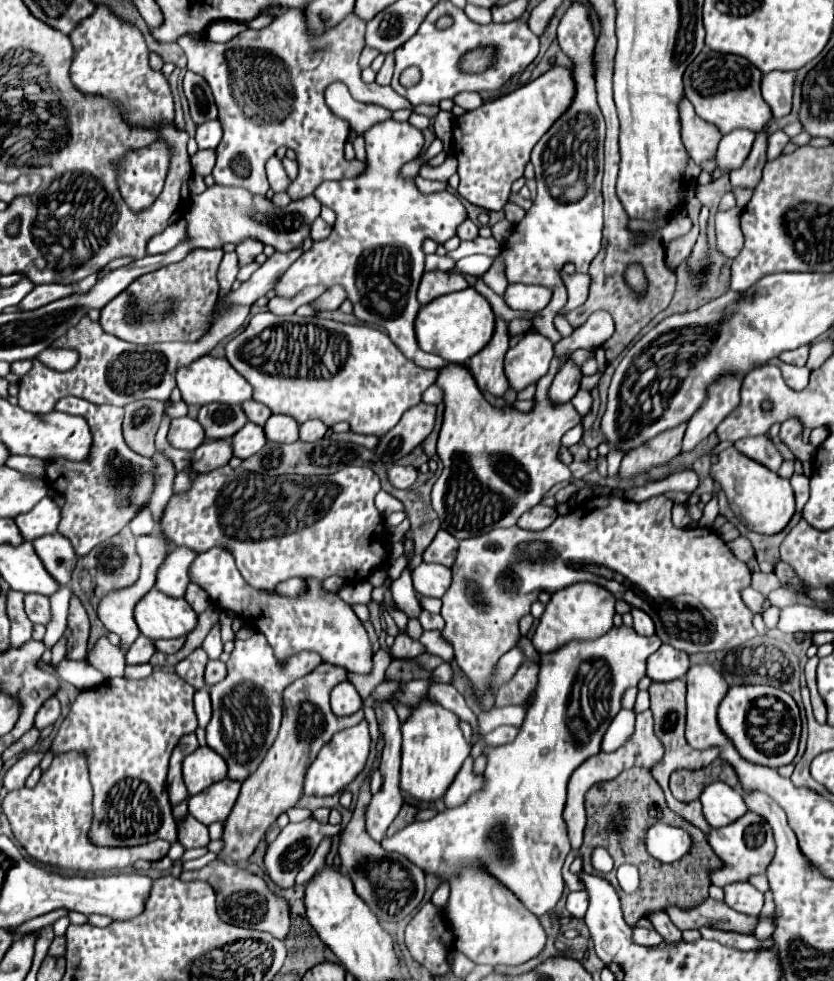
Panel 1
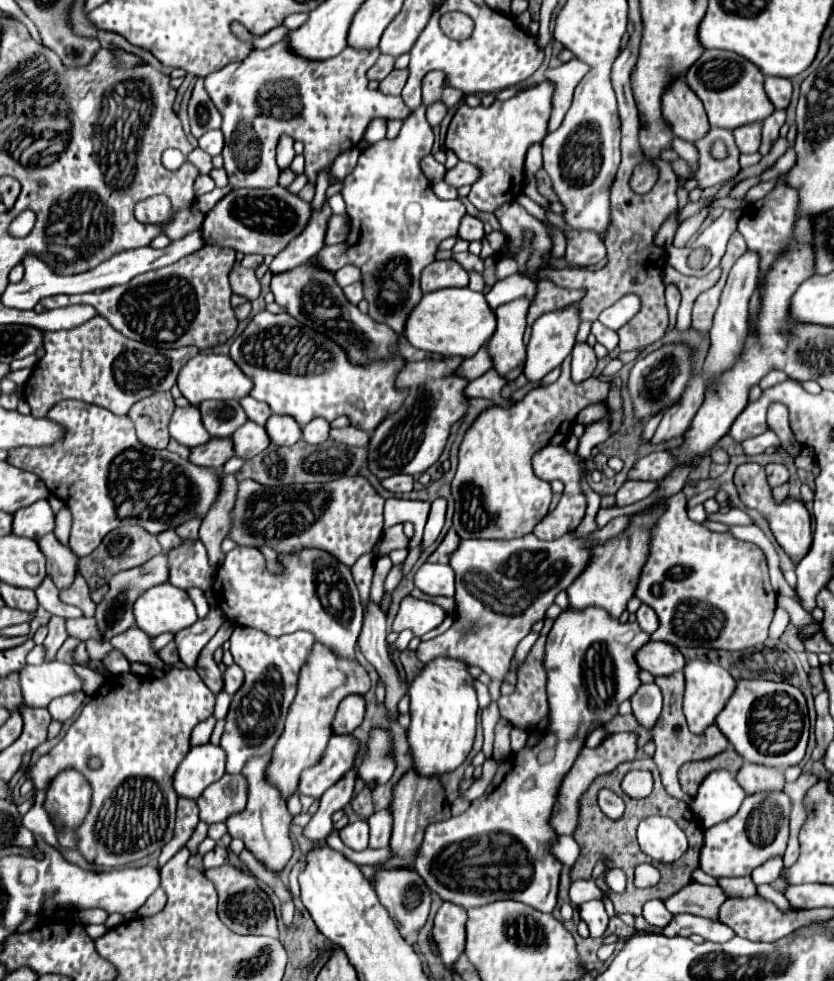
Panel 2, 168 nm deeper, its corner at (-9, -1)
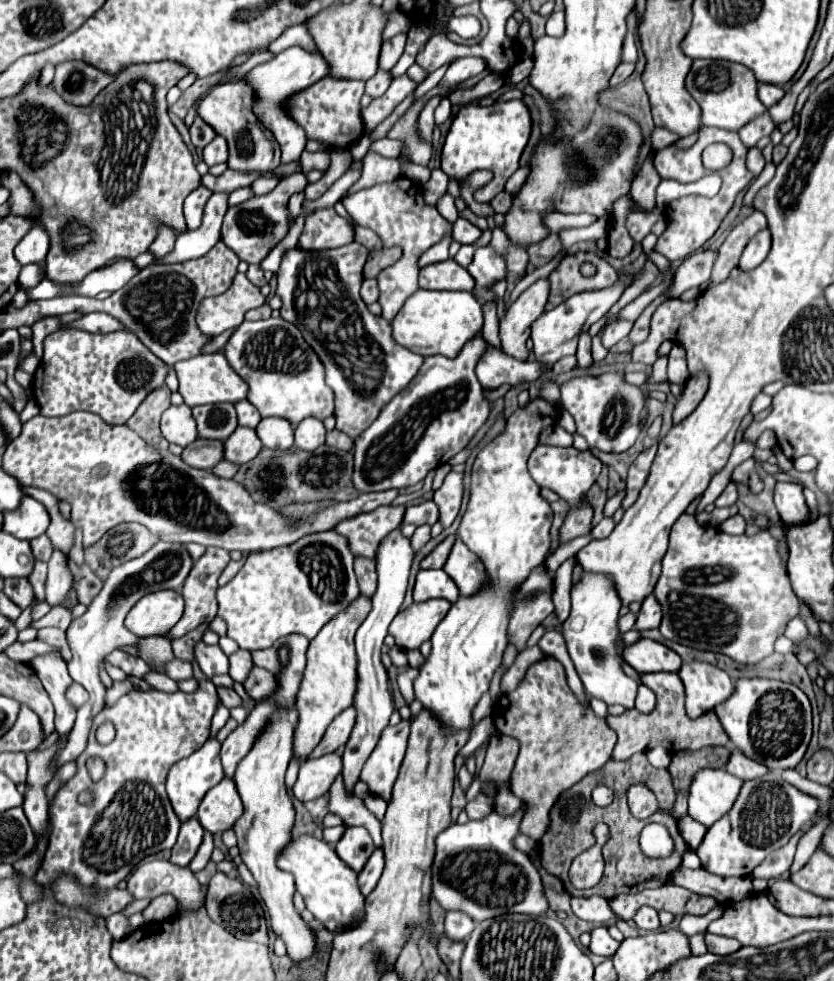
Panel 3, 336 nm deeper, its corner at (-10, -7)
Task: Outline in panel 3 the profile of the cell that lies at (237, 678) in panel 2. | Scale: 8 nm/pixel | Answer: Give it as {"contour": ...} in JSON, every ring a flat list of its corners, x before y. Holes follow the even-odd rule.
{"contour":[[251,668,247,680,243,682,243,688,253,700,261,700,267,696,267,692,275,690,275,678,263,668]]}

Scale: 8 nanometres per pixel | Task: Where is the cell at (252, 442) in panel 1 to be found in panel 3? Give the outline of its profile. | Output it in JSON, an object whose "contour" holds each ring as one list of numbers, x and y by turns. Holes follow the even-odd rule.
{"contour":[[239,426,227,440,225,440,225,460,235,464,251,462,259,450,263,448,259,436,255,436,253,428]]}

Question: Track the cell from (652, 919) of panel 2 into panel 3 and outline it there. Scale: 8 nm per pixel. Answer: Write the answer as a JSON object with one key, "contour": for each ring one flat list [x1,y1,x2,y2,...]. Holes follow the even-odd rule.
{"contour":[[643,906,639,908,639,912,633,916,635,924,641,928,641,930,659,930,661,928,661,922,659,922,659,916,657,916,657,910,655,908,649,908,649,906]]}

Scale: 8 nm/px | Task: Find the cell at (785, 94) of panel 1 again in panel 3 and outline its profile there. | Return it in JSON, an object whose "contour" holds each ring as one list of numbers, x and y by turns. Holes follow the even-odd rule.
{"contour":[[761,84,761,86,759,86,759,100,761,100,767,108,775,106,783,96,785,96,785,90,783,90,781,86,773,86,773,84]]}

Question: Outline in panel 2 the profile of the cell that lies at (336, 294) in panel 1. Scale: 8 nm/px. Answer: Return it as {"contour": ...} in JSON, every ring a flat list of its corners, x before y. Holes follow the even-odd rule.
{"contour":[[356,282,356,284,350,284,344,288,344,294,346,298,352,302,352,304,358,304,362,298,364,298,364,292,362,292,362,284]]}

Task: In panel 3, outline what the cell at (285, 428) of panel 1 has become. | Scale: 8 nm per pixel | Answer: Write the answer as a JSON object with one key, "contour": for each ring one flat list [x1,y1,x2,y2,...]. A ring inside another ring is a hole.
{"contour":[[263,418,255,430,265,448,287,450,295,444,295,428,283,418]]}

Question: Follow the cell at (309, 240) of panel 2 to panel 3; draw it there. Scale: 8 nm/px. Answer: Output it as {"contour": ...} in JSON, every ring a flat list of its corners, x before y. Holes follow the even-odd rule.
{"contour":[[319,208,307,214,297,248,305,252,339,248,353,242,353,236,355,232,351,222,341,218,333,208]]}

